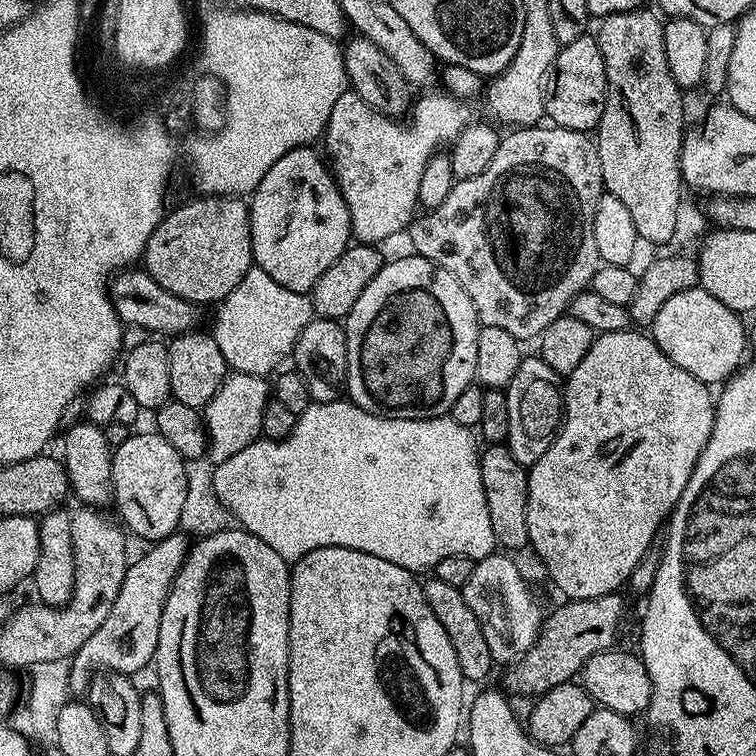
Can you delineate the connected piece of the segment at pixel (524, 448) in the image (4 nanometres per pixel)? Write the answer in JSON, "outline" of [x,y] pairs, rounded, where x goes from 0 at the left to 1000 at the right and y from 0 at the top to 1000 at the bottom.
{"outline":[[[713,470],[689,475],[685,495],[672,507],[669,522],[675,537],[675,569],[669,591],[687,614],[702,616],[728,595],[730,581],[743,560],[747,515],[743,500]]]}

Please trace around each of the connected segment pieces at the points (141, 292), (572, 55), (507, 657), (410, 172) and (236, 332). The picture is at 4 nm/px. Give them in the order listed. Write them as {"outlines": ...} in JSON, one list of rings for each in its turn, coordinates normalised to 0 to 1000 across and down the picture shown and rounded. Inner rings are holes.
{"outlines":[[[[160,357],[152,361],[143,377],[143,393],[148,397],[153,419],[159,423],[160,430],[176,429],[177,433],[187,434],[190,442],[226,447],[266,433],[266,403],[254,402],[249,397],[242,397],[214,384],[214,378],[204,373],[201,364],[189,357]]],[[[774,45],[745,60],[737,67],[735,81],[725,98],[720,119],[721,155],[737,169],[782,176],[794,165],[803,128],[802,87],[787,46]]],[[[652,733],[628,742],[611,779],[619,806],[638,828],[638,844],[648,860],[652,880],[676,881],[702,860],[714,841],[721,806],[714,806],[714,794],[693,769],[688,751],[672,733]],[[667,734],[667,735],[661,735]]],[[[566,119],[560,123],[561,127],[549,134],[542,144],[542,155],[545,153],[545,160],[541,161],[540,169],[528,157],[508,153],[503,148],[497,148],[492,142],[484,135],[479,135],[479,130],[474,130],[474,124],[468,120],[459,120],[452,124],[452,130],[447,130],[447,135],[442,135],[442,146],[437,146],[437,156],[434,157],[434,164],[429,168],[429,177],[426,181],[426,192],[429,190],[427,200],[431,202],[433,216],[437,218],[437,226],[444,235],[444,245],[450,249],[450,255],[452,262],[458,267],[458,272],[463,278],[463,294],[466,295],[466,311],[478,323],[495,323],[501,324],[503,317],[513,317],[517,312],[524,312],[536,306],[544,298],[548,287],[553,280],[553,246],[556,245],[556,237],[558,235],[558,225],[563,220],[563,214],[573,206],[578,200],[577,196],[581,190],[591,192],[594,188],[601,187],[606,183],[606,177],[611,177],[614,165],[620,163],[622,153],[616,144],[615,134],[603,132],[602,128],[594,127],[591,124],[583,124],[581,120],[571,122],[577,119]]],[[[337,349],[321,365],[320,373],[310,381],[299,396],[291,399],[286,411],[288,413],[283,423],[283,431],[278,434],[278,442],[288,454],[288,463],[294,466],[303,488],[311,493],[325,493],[348,500],[353,499],[354,493],[362,487],[369,488],[373,484],[370,481],[385,472],[396,442],[415,421],[413,396],[406,388],[392,386],[381,384],[376,378],[369,378],[357,362],[352,362],[349,357]]]]}

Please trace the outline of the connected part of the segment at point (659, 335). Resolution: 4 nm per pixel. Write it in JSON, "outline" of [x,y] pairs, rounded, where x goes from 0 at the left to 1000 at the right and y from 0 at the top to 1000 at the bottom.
{"outline":[[[929,380],[902,384],[892,394],[876,399],[870,421],[860,430],[862,450],[892,479],[902,484],[907,495],[918,495],[931,508],[952,511],[968,501],[985,480],[984,464],[991,464],[991,440],[985,425],[966,405],[955,405],[944,389]]]}

